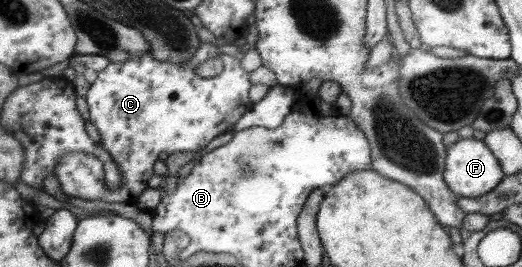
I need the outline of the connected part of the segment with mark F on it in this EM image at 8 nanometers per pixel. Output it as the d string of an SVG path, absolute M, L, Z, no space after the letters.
M472 137L458 138L456 142L448 146L444 181L446 181L447 188L458 197L483 196L492 191L503 177L503 170L500 169L499 162L483 141Z

